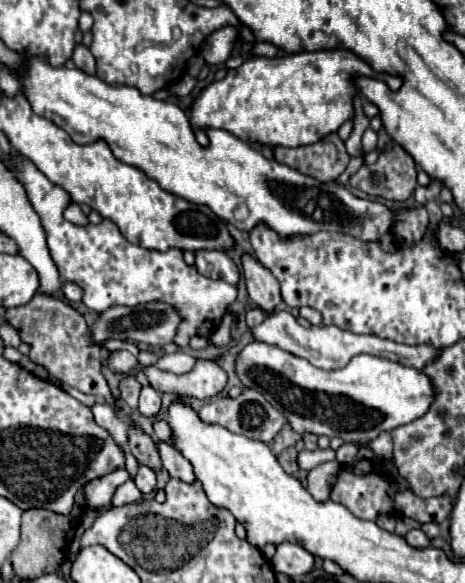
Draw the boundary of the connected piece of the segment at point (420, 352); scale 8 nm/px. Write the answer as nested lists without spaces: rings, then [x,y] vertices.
[[[275,309],[273,313],[267,313],[265,321],[261,325],[253,327],[251,333],[257,341],[277,345],[279,349],[285,349],[287,353],[293,353],[297,357],[307,359],[311,365],[315,365],[319,369],[341,369],[351,361],[351,357],[355,357],[359,353],[369,353],[369,355],[375,355],[375,357],[383,357],[383,359],[407,365],[407,367],[421,369],[423,365],[431,363],[439,353],[439,349],[435,349],[431,345],[413,345],[413,347],[411,345],[401,345],[401,343],[393,343],[389,339],[379,339],[375,335],[355,335],[355,333],[337,329],[335,325],[301,327],[289,311],[279,311],[279,309]]]

